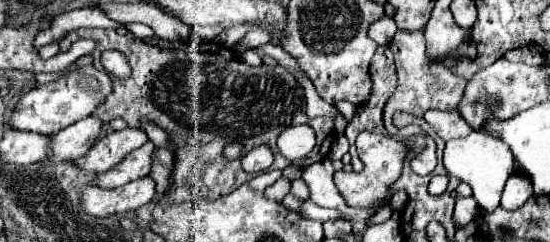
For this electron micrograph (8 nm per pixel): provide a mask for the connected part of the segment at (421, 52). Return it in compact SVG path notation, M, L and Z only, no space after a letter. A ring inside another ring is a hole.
M397 31L391 41L391 49L395 53L395 65L397 65L397 89L391 95L391 99L385 103L385 109L383 109L383 125L389 135L397 133L397 127L393 125L393 115L397 111L407 111L415 117L423 117L425 111L429 111L429 109L443 111L443 109L455 109L459 105L467 81L455 73L457 57L449 57L443 61L449 65L439 65L441 61L431 63L425 53L423 31Z

